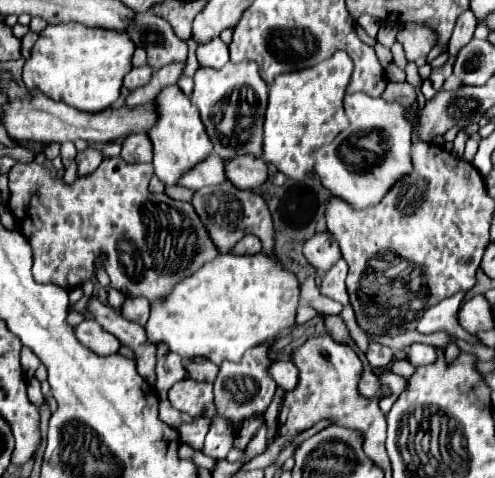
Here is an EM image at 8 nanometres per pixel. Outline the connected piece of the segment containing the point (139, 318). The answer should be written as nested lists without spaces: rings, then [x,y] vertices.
[[[126,297],[124,305],[122,305],[122,315],[128,321],[144,325],[150,315],[150,301],[142,299],[142,297]]]

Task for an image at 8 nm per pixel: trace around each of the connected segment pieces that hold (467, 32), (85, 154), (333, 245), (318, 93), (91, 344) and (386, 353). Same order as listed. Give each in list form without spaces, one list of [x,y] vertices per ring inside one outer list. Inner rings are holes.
[[[470,9],[464,11],[464,13],[458,17],[458,23],[456,23],[454,33],[452,33],[452,37],[450,37],[450,43],[448,43],[448,53],[450,53],[452,57],[456,57],[458,51],[474,37],[476,25],[478,25],[478,21],[476,21],[476,17],[474,17],[474,13],[472,13]]]
[[[88,147],[76,155],[76,163],[78,163],[78,175],[86,177],[92,171],[96,171],[96,167],[102,163],[102,153],[94,147]]]
[[[316,233],[306,241],[304,257],[314,269],[328,271],[340,259],[340,249],[330,233]]]
[[[336,51],[330,59],[292,73],[282,73],[274,79],[268,93],[268,109],[264,117],[262,159],[274,165],[288,179],[304,181],[314,169],[314,151],[336,139],[346,129],[346,113],[342,99],[352,75],[352,61],[344,51]]]
[[[86,319],[76,327],[76,337],[84,347],[94,351],[96,355],[112,355],[120,349],[120,341],[92,319]]]
[[[370,343],[366,351],[366,359],[372,369],[384,369],[392,361],[392,349],[382,347],[378,343]]]

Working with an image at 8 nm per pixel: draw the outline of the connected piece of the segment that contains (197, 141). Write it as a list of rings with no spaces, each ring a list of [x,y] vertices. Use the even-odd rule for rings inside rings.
[[[168,85],[156,95],[156,115],[158,119],[148,133],[154,149],[154,173],[166,185],[174,185],[188,169],[206,159],[206,155],[212,151],[212,143],[202,127],[198,107],[190,103],[178,85]]]

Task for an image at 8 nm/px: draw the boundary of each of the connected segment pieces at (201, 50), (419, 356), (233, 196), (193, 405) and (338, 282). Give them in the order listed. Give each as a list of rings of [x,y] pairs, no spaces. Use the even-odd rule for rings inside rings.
[[[214,37],[214,39],[210,39],[210,43],[198,43],[196,57],[198,57],[200,67],[218,69],[228,63],[230,53],[228,53],[228,45],[220,37]]]
[[[414,343],[408,349],[408,359],[412,365],[430,365],[436,359],[436,349],[432,345],[422,345],[422,343]]]
[[[228,181],[216,185],[216,187],[202,187],[200,191],[194,193],[192,197],[192,207],[198,213],[198,217],[202,219],[206,231],[210,231],[210,239],[214,239],[216,247],[220,253],[228,253],[238,241],[240,237],[252,233],[262,241],[262,251],[270,257],[276,259],[274,255],[274,227],[272,227],[272,215],[264,203],[264,199],[248,189],[236,189],[234,185],[230,185]]]
[[[194,379],[178,381],[168,391],[168,399],[174,409],[188,413],[190,417],[200,417],[200,415],[214,417],[216,415],[210,383],[198,383]]]
[[[340,259],[322,279],[320,283],[320,293],[346,305],[348,303],[348,293],[346,293],[346,273],[348,273],[348,265],[344,259]]]

